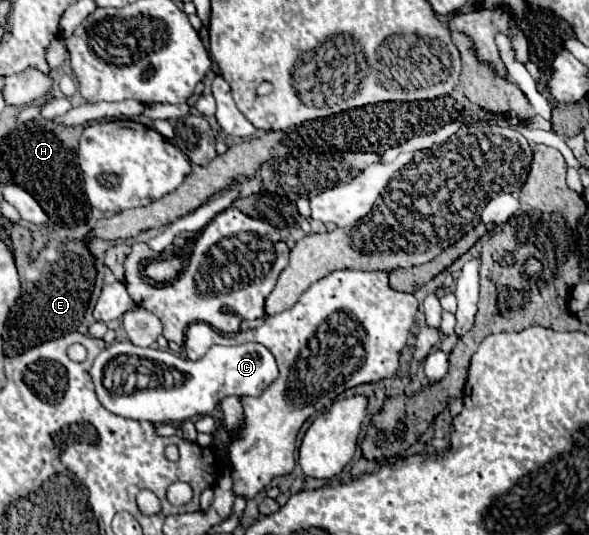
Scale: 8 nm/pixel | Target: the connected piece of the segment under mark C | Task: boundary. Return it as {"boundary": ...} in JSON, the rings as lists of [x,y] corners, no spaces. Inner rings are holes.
{"boundary":[[[116,342],[94,360],[90,376],[96,386],[96,396],[106,410],[124,418],[156,424],[206,416],[224,396],[260,396],[278,378],[278,366],[272,352],[258,342],[212,346],[200,360],[180,358],[156,348],[138,348],[130,342]],[[144,368],[150,370],[148,374],[160,372],[156,388],[136,388],[136,374]]]}

